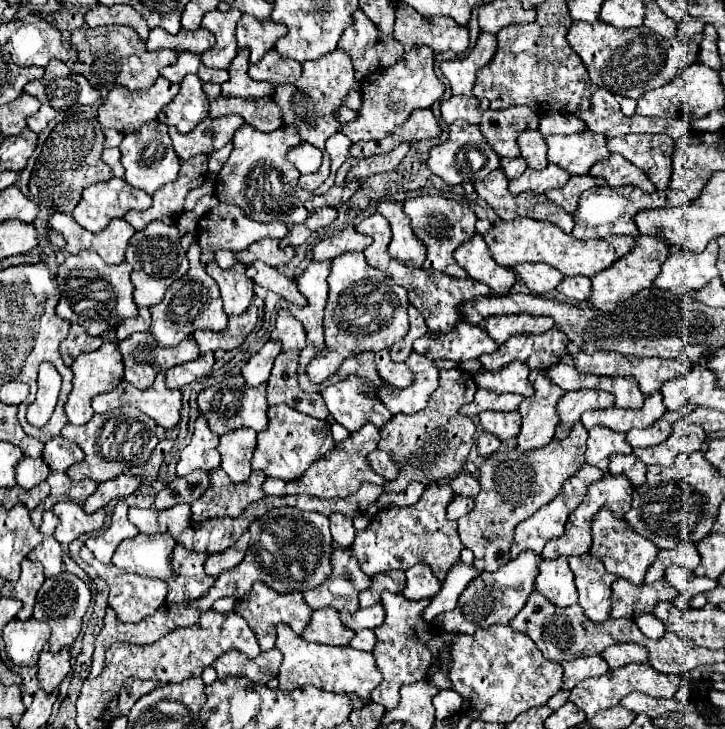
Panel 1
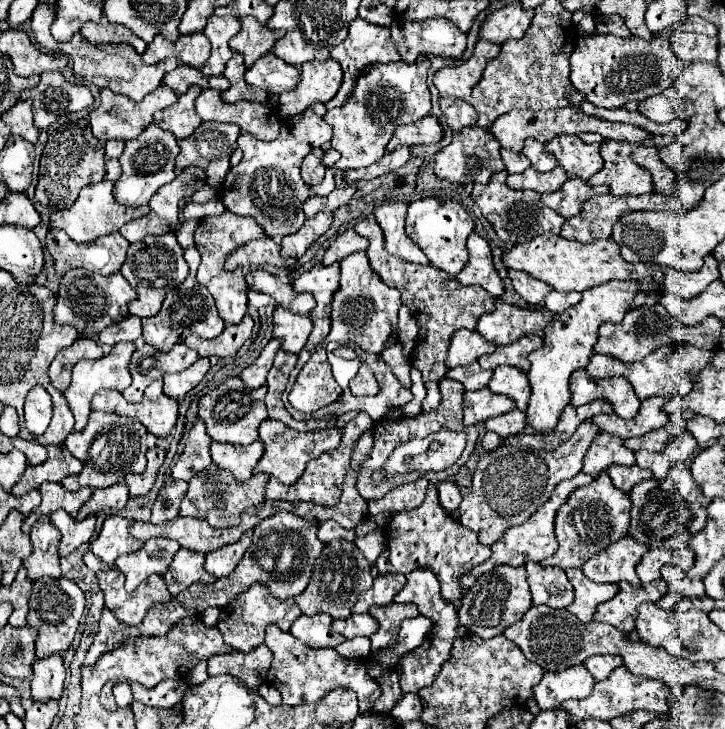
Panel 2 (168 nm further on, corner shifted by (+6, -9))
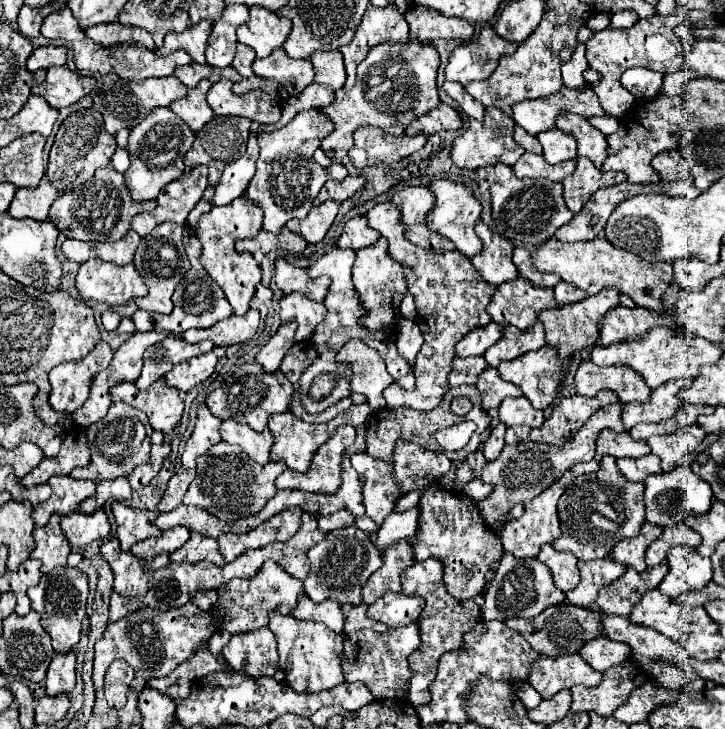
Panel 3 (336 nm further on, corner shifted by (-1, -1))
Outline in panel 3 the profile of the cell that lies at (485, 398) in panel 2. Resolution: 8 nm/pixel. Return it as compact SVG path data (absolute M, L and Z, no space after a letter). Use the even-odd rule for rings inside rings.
M485 368L485 372L479 374L477 388L483 396L483 408L485 410L497 408L501 404L501 400L507 398L507 396L511 396L511 398L521 396L521 388L511 384L511 382L501 380L499 374L497 374L497 368Z

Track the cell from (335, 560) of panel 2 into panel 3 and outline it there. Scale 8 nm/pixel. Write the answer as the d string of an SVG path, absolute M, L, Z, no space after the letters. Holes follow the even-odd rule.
M357 526L329 532L317 546L309 550L307 556L311 570L303 582L303 588L313 602L339 600L341 604L361 604L363 584L381 566L381 552L375 548L369 534L361 532Z

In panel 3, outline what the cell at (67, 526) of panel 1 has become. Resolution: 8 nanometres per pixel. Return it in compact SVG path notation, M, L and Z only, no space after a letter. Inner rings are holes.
M99 508L93 514L73 512L61 518L61 528L73 546L85 546L97 538L109 536L109 520L107 514Z

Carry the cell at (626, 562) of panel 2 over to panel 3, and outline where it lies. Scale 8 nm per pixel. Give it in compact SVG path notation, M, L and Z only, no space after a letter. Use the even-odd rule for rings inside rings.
M643 522L641 530L635 538L627 538L627 540L621 540L619 544L615 544L615 548L611 550L611 558L615 562L621 562L625 566L635 568L637 572L643 572L647 568L645 550L653 540L657 540L661 536L661 530L663 528L659 528L657 524Z

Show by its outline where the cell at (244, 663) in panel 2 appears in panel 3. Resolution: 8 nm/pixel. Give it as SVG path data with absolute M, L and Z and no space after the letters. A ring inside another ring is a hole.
M269 628L233 634L221 654L231 670L245 672L255 678L273 676L279 670L275 634Z

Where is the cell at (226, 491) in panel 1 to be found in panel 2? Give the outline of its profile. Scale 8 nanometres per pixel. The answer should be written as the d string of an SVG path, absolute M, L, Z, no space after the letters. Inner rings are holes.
M212 466L206 472L200 472L194 476L188 484L188 494L184 498L184 504L180 506L180 516L192 516L206 520L214 528L230 528L240 524L240 516L246 508L256 506L264 500L264 486L268 482L266 474L254 474L246 482L234 482L234 478L226 470L218 470Z

